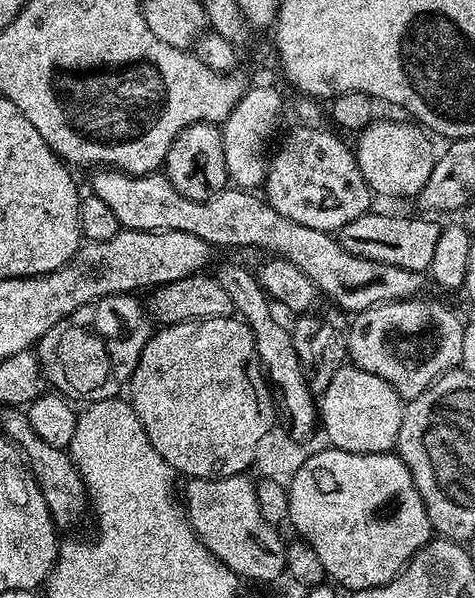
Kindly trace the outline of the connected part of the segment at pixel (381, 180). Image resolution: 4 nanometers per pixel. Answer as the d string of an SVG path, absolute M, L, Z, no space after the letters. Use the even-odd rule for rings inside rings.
M376 117L355 136L356 164L366 185L377 196L411 200L430 181L437 157L437 152L432 151L433 140L415 122L404 122L408 123Z

